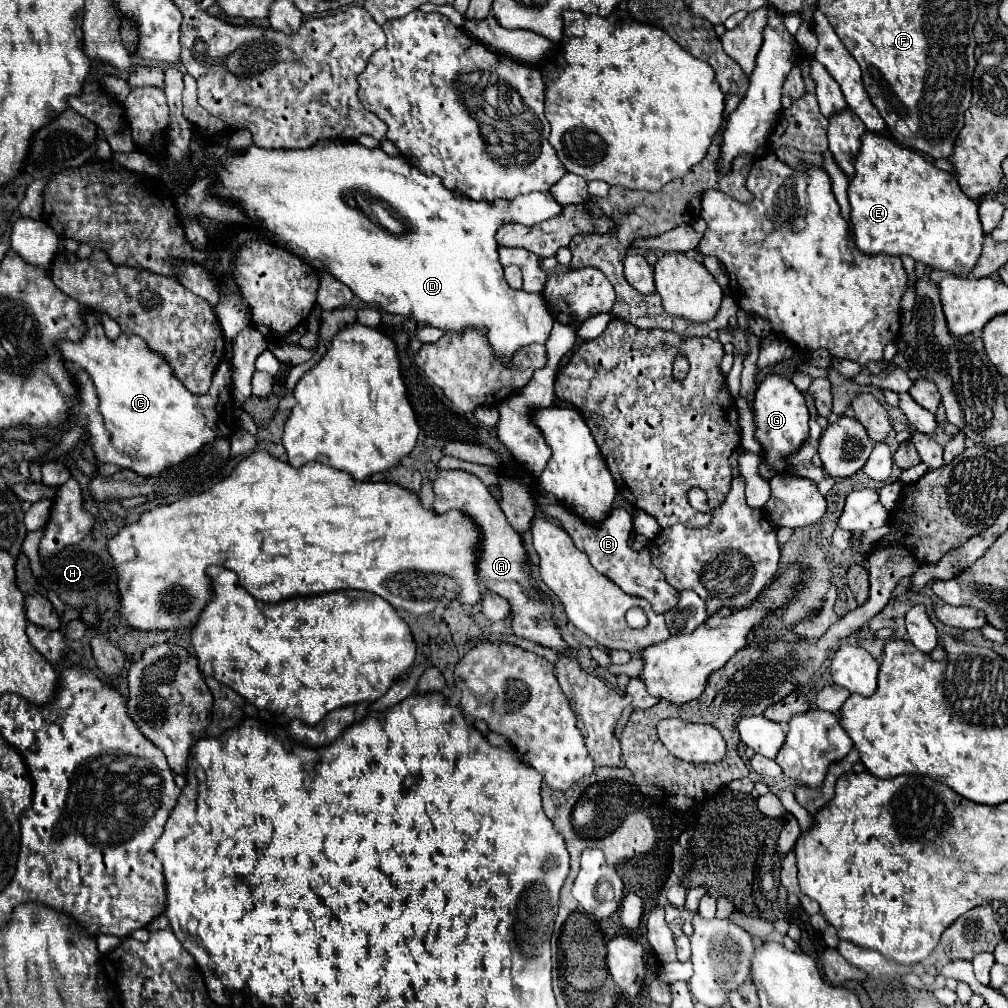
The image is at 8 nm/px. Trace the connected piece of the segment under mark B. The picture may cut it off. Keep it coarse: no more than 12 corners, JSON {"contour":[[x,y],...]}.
{"contour":[[565,504],[539,510],[571,534],[593,568],[657,614],[679,590],[653,568],[647,548],[629,546],[633,520],[615,508],[599,524]]}

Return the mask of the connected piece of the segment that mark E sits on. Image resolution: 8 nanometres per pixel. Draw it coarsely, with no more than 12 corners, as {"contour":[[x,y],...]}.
{"contour":[[863,134],[855,244],[971,274],[977,202],[919,152]]}

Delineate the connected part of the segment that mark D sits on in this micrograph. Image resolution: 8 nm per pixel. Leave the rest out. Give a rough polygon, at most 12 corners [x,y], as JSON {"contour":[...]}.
{"contour":[[359,142],[227,156],[213,192],[363,302],[545,344],[483,204]]}

